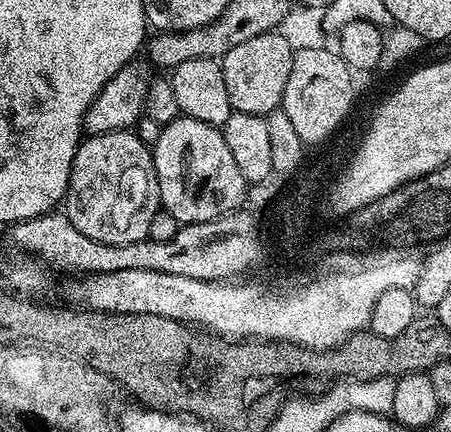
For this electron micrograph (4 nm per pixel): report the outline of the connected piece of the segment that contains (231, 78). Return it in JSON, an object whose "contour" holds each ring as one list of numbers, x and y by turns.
{"contour":[[276,30,263,33,259,37,251,37,251,41,242,41,235,49,227,49,219,62,223,69,223,82,227,85,227,97,234,111,251,113,252,115,269,115,280,108,283,101,283,89,287,89,287,76,291,73,291,61,294,49,287,43,286,38]]}

